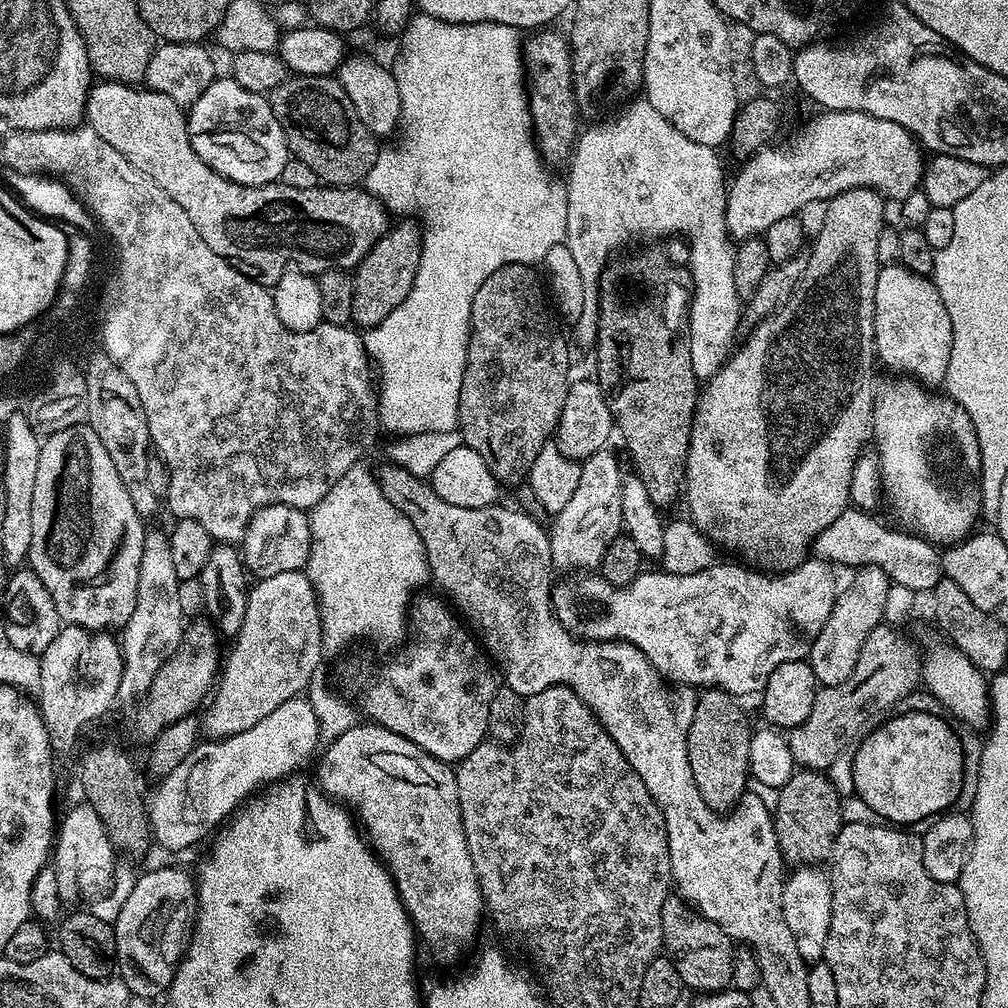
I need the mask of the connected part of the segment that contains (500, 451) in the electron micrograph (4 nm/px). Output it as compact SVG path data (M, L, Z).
M507 264L494 270L472 294L466 370L462 374L456 418L463 447L482 458L501 486L519 485L527 477L534 458L538 458L538 450L553 439L570 383L568 344L552 325L541 277L539 280L532 272L535 271L527 264Z

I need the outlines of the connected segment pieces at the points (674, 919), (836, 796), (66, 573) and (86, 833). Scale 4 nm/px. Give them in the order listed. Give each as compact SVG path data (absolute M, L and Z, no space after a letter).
M669 895L662 906L662 934L664 935L663 951L671 960L674 970L678 970L678 978L685 989L693 988L693 993L707 994L723 992L731 985L734 953L732 937L726 935L717 924L689 907L679 895Z
M796 770L779 788L774 809L780 853L792 866L820 866L831 857L832 848L846 817L840 813L840 792L820 770Z
M84 422L68 427L61 427L40 445L27 563L42 578L42 586L50 590L50 598L54 598L65 625L100 634L103 628L123 629L132 619L146 530L140 526L142 518L134 510L106 448L98 442L92 428Z
M80 802L80 805L77 806L77 808L72 808L69 810L68 813L64 816L64 821L59 821L58 824L58 835L55 837L54 840L54 860L56 856L56 862L54 862L54 869L56 872L56 895L59 897L61 901L64 900L76 900L81 896L84 900L92 900L95 898L95 896L100 896L103 894L104 891L107 890L108 887L112 884L112 856L114 856L114 849L112 844L108 841L107 838L107 832L103 828L102 820L94 812L94 810L91 808L91 806L87 802Z

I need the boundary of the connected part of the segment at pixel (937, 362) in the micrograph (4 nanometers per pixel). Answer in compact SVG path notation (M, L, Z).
M899 262L883 265L874 290L874 306L876 313L872 321L878 330L875 345L879 363L921 380L916 381L921 385L943 385L950 366L952 323L935 283L929 277L914 274Z

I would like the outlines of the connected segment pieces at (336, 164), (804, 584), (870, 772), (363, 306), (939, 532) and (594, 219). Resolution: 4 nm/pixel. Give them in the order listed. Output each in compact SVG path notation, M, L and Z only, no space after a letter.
M292 74L267 93L266 99L278 126L282 126L291 159L310 166L321 185L350 188L366 178L378 155L378 140L358 118L339 79Z
M819 558L805 559L804 563L783 574L765 574L740 564L713 562L706 570L698 570L698 574L681 576L680 584L668 588L668 596L656 600L660 608L672 608L672 612L656 616L656 620L664 620L664 628L660 628L660 632L652 628L652 640L656 640L652 648L656 648L656 656L649 661L656 660L652 666L661 677L674 676L684 684L697 684L700 690L721 688L734 697L745 698L755 692L756 695L763 693L770 674L774 674L782 662L807 657L814 638L818 638L822 626L826 626L826 618L832 613L838 595L837 569Z
M904 712L901 716L893 715L891 718L885 719L879 726L873 727L855 745L856 757L852 760L852 784L856 787L856 792L860 795L860 800L872 812L877 812L881 821L887 822L892 826L916 826L919 820L923 822L931 821L933 818L939 817L941 814L947 813L948 808L960 796L960 791L964 788L964 748L960 745L960 740L956 737L956 732L943 720L943 715L935 716L932 712Z
M400 219L404 220L398 221L397 224L395 221L354 269L351 323L357 329L367 330L378 326L378 322L382 322L382 318L386 318L390 310L400 310L400 305L412 289L420 261L422 228L415 219Z
M892 384L884 393L875 397L872 405L872 431L874 444L880 447L878 451L878 463L880 465L880 475L882 477L882 492L885 497L892 499L892 504L896 507L896 512L900 515L900 520L905 529L911 530L915 535L924 537L925 540L937 545L943 544L955 545L957 542L963 541L977 527L976 519L982 516L982 501L980 499L980 485L978 477L980 474L980 451L978 450L978 438L974 426L970 422L970 418L966 414L966 410L962 410L960 404L947 396L947 394L939 394L935 396L935 391L921 390L919 387L912 388L906 384Z
M645 98L626 105L620 116L612 116L579 133L567 165L566 246L578 265L578 274L584 283L582 316L574 325L576 340L582 347L591 349L595 345L600 275L614 254L621 251L619 248L627 240L636 240L639 236L668 236L671 232L688 232L688 244L692 247L692 253L688 256L692 263L688 309L690 366L700 382L710 381L724 367L733 347L736 327L740 324L742 301L734 286L734 244L728 235L724 213L726 176L724 180L724 168L716 155L717 149L691 141L676 130Z

